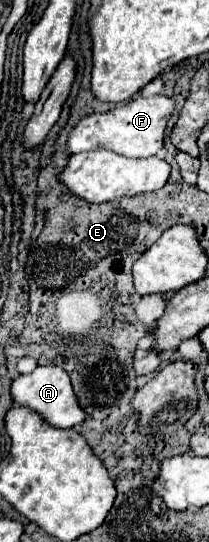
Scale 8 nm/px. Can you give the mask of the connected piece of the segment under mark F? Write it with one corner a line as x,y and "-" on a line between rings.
154,95
146,99
144,97
130,99
108,113
86,115
76,123
76,127
72,127
66,141
66,149
68,153
108,149
124,157
152,157
164,147
164,129
172,109
174,109
174,101
170,97

